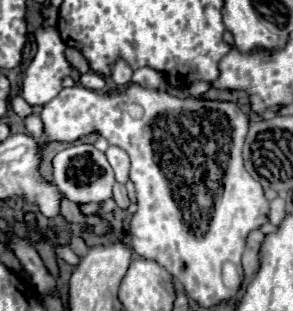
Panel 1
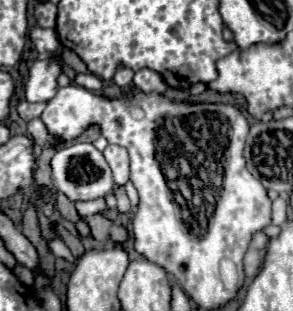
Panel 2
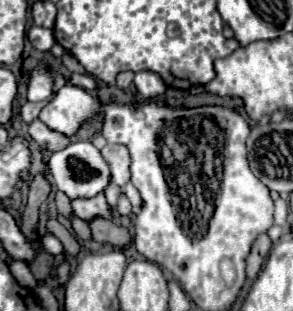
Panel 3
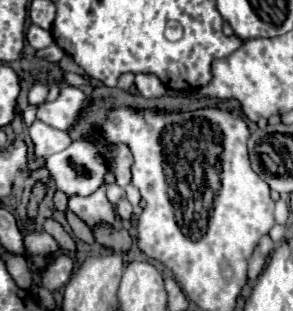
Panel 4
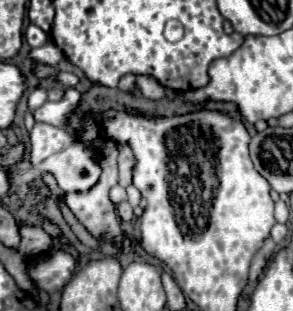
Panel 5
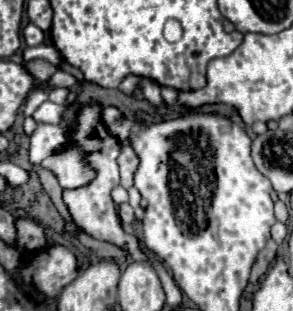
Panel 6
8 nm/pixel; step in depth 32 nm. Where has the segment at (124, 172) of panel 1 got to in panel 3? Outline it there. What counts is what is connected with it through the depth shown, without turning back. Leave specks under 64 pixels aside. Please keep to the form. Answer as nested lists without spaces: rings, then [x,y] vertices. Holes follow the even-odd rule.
[[[108,144],[104,150],[102,150],[102,156],[104,160],[108,162],[110,170],[112,170],[112,182],[118,184],[120,188],[130,180],[130,156],[128,156],[128,150],[124,146],[118,146],[118,144]]]

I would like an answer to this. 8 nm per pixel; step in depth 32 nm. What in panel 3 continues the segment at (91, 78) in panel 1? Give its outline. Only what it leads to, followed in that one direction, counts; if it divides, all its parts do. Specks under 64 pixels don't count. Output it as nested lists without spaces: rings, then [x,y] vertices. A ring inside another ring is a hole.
[[[72,74],[70,82],[72,82],[74,86],[86,88],[86,90],[90,90],[90,92],[96,92],[96,90],[98,90],[98,82],[96,82],[96,78],[90,76],[90,74]]]

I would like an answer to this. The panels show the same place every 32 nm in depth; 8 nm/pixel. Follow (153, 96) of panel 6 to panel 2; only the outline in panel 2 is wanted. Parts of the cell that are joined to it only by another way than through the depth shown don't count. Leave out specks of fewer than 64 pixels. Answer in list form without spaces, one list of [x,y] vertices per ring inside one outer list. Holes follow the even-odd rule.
[[[142,68],[134,74],[134,84],[144,92],[164,92],[166,82],[158,72],[152,72],[150,68]]]

